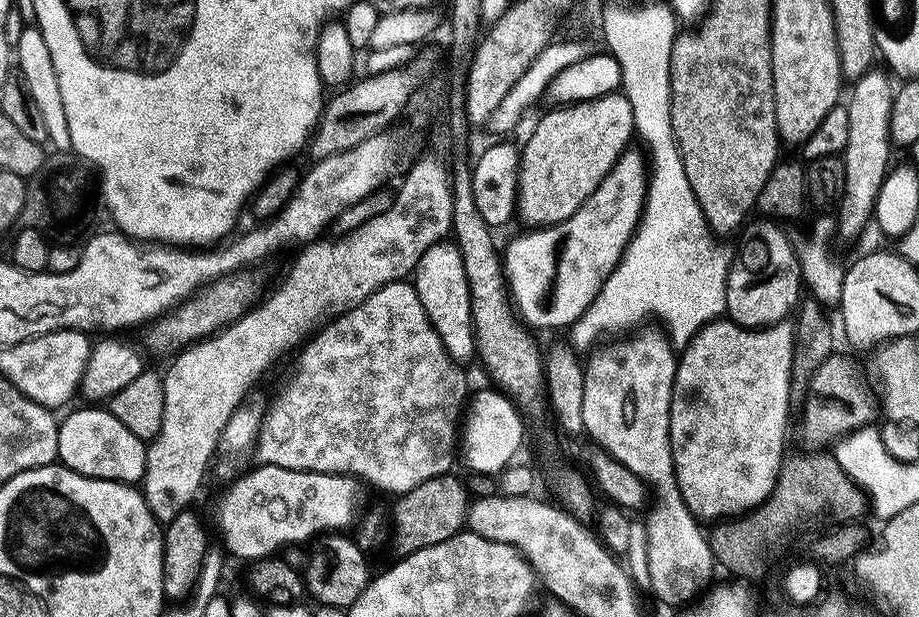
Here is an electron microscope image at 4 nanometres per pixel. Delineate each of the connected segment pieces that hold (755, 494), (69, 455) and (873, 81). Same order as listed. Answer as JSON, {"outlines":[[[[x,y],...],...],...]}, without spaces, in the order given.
{"outlines":[[[[727,318],[715,320],[698,333],[687,348],[683,349],[676,366],[676,381],[674,382],[674,394],[672,395],[672,409],[670,410],[670,434],[672,435],[672,457],[676,467],[678,486],[682,490],[682,498],[686,506],[696,515],[701,522],[721,522],[729,518],[743,516],[762,506],[771,496],[775,484],[779,480],[780,468],[786,459],[784,443],[788,440],[788,419],[792,416],[792,379],[794,373],[791,370],[794,361],[795,323],[785,322],[775,324],[772,328],[743,328],[732,323]]],[[[84,406],[77,412],[69,411],[68,417],[60,420],[58,434],[59,463],[69,468],[74,474],[85,476],[91,480],[105,480],[115,484],[136,486],[141,483],[146,474],[148,461],[148,444],[130,434],[118,418],[114,418],[111,410],[100,406]]],[[[873,70],[855,81],[853,88],[856,89],[852,92],[852,101],[847,101],[846,104],[850,114],[850,146],[842,157],[846,166],[846,194],[838,209],[838,232],[848,240],[862,235],[867,230],[868,223],[873,223],[882,186],[894,164],[894,145],[890,134],[894,87],[888,81],[889,73],[884,72]]]]}

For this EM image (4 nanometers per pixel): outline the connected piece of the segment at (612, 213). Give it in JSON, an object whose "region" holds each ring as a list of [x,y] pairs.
{"region":[[[629,150],[616,163],[602,186],[598,186],[598,190],[588,199],[586,206],[582,206],[582,210],[574,214],[574,218],[555,224],[552,228],[525,231],[525,236],[518,237],[508,249],[503,249],[504,277],[507,280],[511,303],[519,319],[529,329],[568,328],[571,324],[579,325],[580,319],[590,310],[604,284],[627,254],[630,242],[636,237],[636,229],[644,219],[644,205],[648,203],[649,183],[650,174],[646,169],[645,155]]]}

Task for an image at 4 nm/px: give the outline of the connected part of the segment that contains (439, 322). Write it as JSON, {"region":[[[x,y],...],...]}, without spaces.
{"region":[[[449,241],[431,247],[416,268],[414,285],[433,328],[454,362],[465,364],[464,362],[472,358],[474,360],[477,355],[477,344],[471,290],[459,247]]]}

